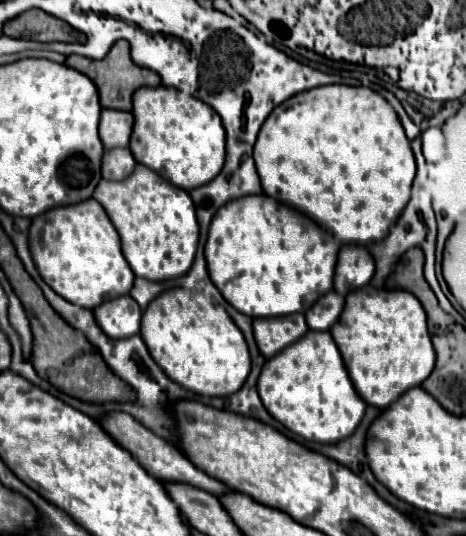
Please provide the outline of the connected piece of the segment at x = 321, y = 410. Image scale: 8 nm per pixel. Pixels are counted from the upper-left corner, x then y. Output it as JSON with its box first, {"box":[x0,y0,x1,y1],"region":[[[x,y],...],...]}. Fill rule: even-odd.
{"box":[258,332,366,444],"region":[[[306,332],[302,340],[290,344],[272,356],[262,366],[258,378],[258,394],[266,410],[294,434],[332,444],[348,438],[360,424],[366,402],[354,390],[354,384],[346,372],[338,346],[334,344],[330,332]]]}

